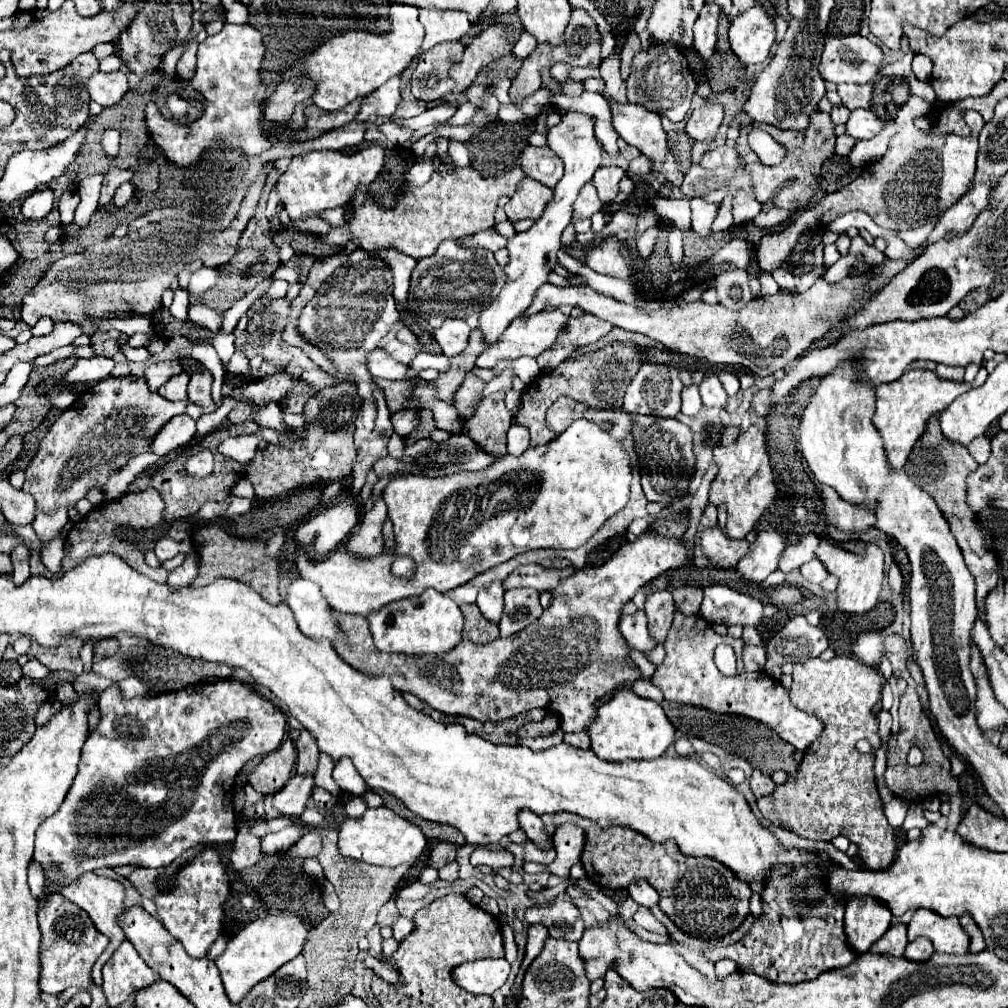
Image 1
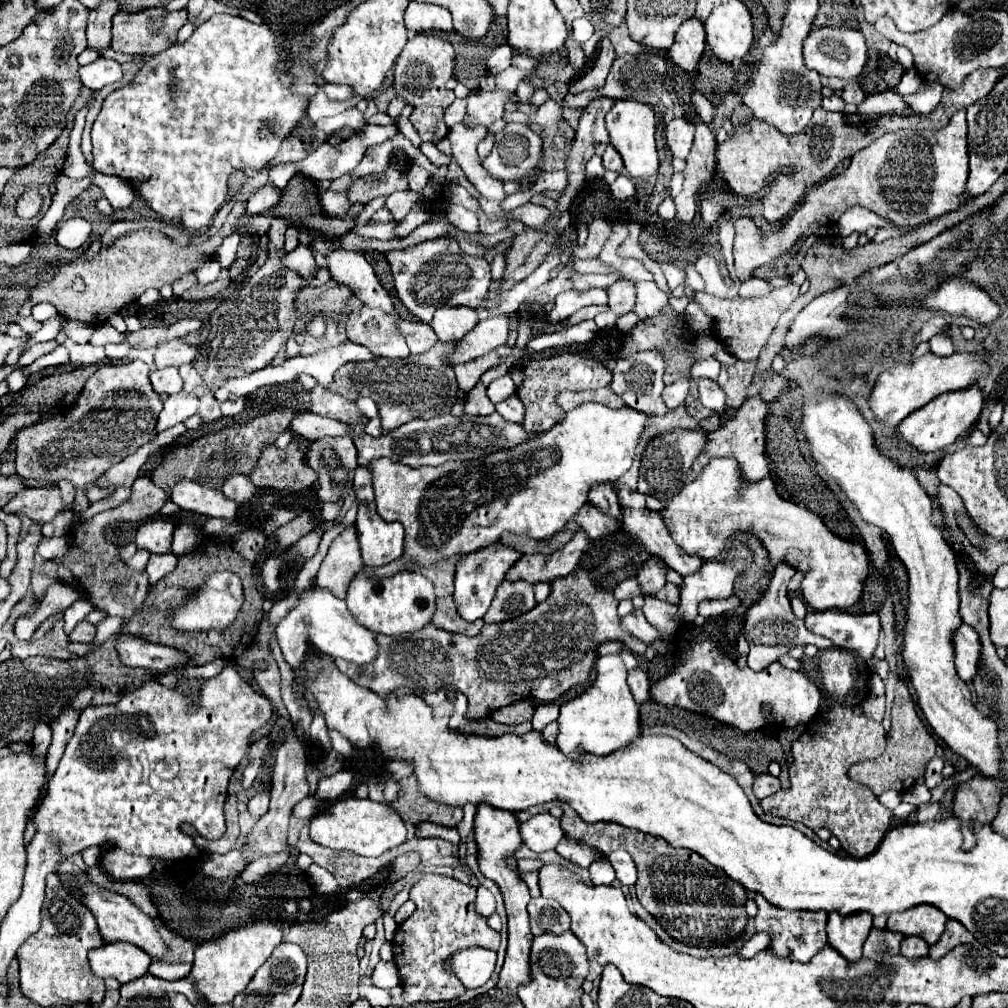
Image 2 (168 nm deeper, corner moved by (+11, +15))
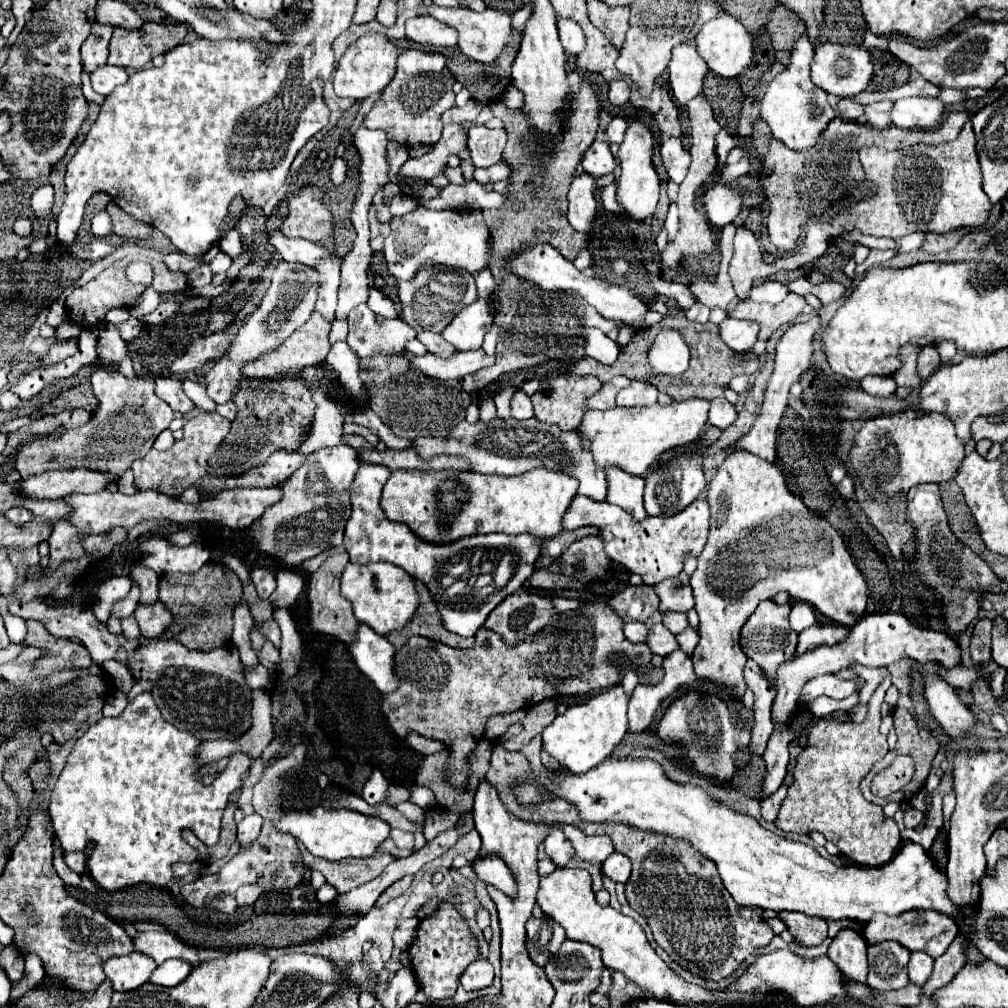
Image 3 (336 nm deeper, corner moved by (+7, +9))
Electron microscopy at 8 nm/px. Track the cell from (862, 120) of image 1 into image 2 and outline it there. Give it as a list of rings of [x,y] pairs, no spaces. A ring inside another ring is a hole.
[[[887,90],[883,94],[873,94],[865,102],[859,104],[859,114],[861,116],[869,116],[869,114],[875,114],[875,116],[881,116],[881,114],[907,114],[907,112],[909,112],[909,108],[907,108],[905,100],[893,90]]]

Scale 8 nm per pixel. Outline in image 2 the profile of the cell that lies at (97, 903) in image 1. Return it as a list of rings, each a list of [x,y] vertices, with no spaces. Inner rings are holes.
[[[77,874],[77,880],[79,880],[79,886],[81,886],[83,896],[85,896],[83,904],[87,904],[87,908],[93,912],[93,916],[95,916],[95,920],[99,924],[101,936],[107,942],[129,942],[129,944],[135,944],[141,950],[145,950],[151,958],[161,958],[167,952],[167,944],[163,942],[163,938],[161,938],[157,926],[153,924],[153,920],[147,914],[143,914],[137,906],[133,906],[125,896],[101,890],[97,884],[93,884],[89,880],[87,874]]]

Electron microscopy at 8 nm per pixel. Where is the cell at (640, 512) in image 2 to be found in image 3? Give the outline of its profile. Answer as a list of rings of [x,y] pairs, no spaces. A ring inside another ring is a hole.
[[[607,470],[607,482],[609,482],[609,494],[607,502],[621,506],[625,512],[629,512],[637,522],[647,518],[647,512],[643,508],[643,478],[627,474],[623,470]]]

